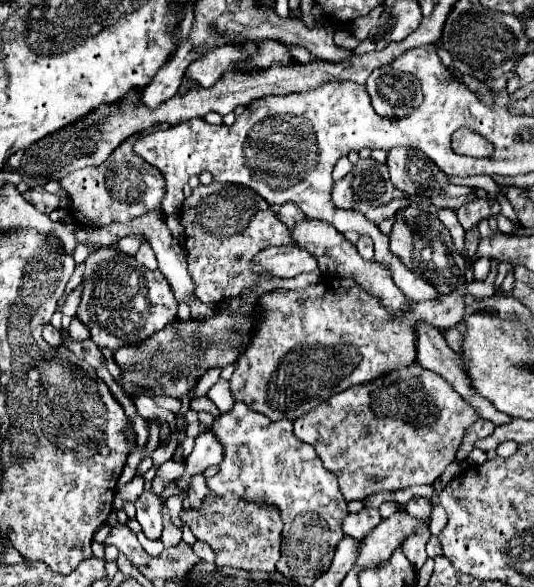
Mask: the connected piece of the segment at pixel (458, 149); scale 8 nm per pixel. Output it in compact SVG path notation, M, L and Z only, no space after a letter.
M456 130L452 134L452 150L462 156L472 156L472 158L482 158L486 156L486 140L470 130Z

